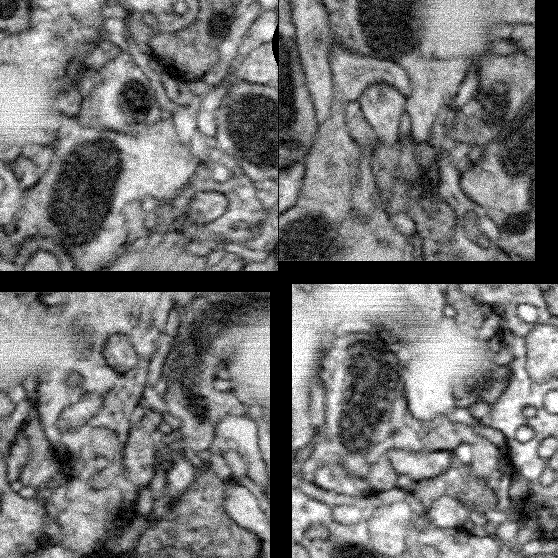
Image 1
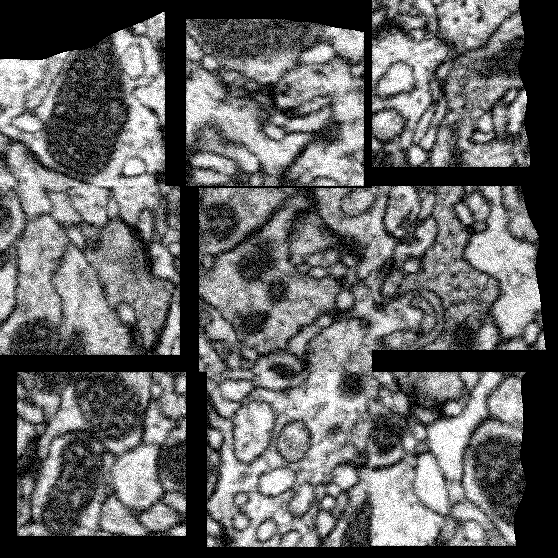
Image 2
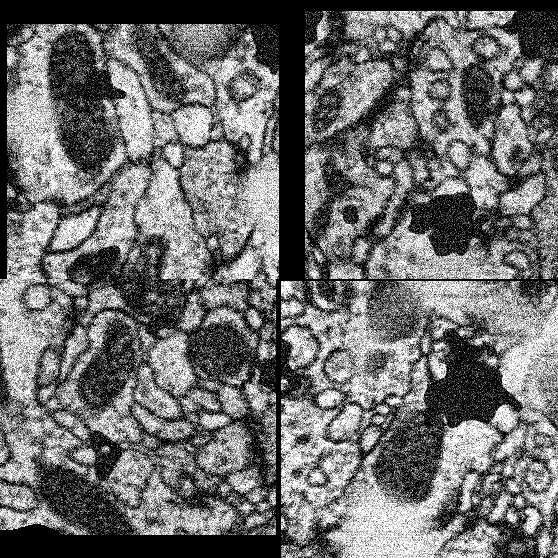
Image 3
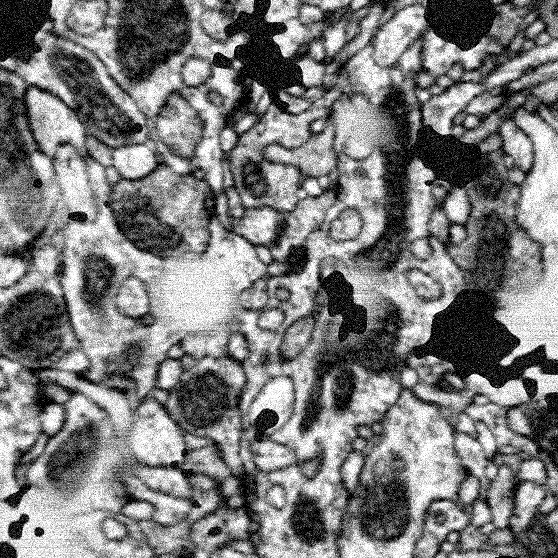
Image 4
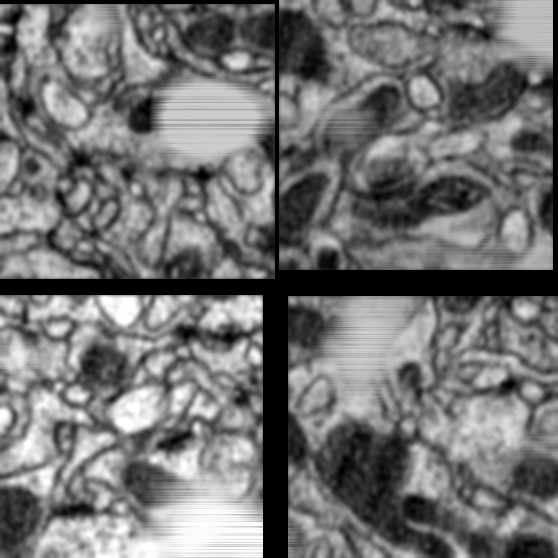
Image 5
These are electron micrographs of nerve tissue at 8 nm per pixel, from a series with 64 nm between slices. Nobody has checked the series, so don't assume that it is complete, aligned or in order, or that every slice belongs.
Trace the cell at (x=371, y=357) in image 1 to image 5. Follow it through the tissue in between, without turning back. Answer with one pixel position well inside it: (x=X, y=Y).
(x=172, y=478)

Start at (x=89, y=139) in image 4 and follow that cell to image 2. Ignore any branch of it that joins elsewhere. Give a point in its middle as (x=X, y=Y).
(x=64, y=211)

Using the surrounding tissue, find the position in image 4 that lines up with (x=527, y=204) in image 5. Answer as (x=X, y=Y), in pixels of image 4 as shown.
(x=29, y=282)

